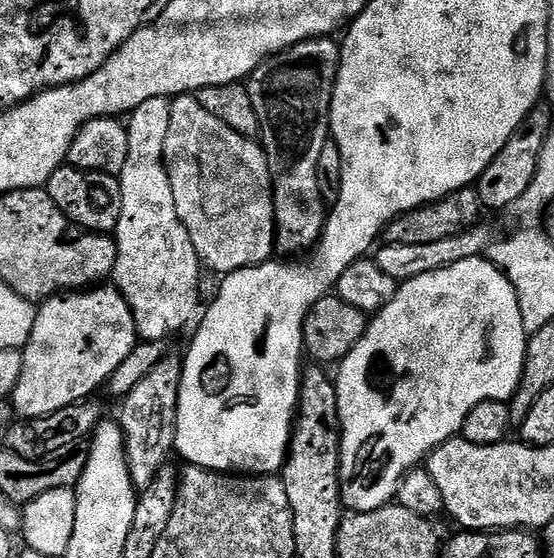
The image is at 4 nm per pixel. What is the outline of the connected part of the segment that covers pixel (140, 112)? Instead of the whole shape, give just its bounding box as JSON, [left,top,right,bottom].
[111,98,201,342]

